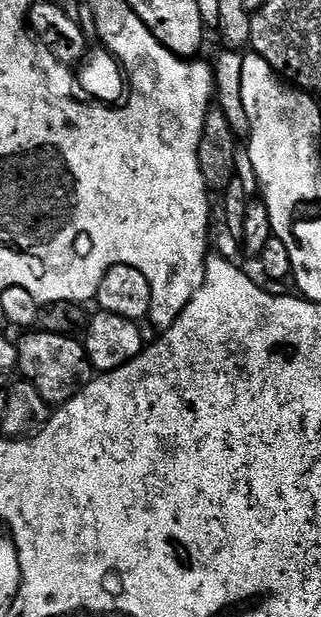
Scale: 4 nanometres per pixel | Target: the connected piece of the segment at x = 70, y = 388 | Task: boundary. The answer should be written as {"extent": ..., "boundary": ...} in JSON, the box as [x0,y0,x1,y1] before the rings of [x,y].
{"extent":[17,329,92,409],"boundary":[[[41,329],[31,330],[23,335],[26,336],[17,340],[17,370],[22,371],[21,378],[25,382],[36,385],[36,393],[44,397],[51,409],[57,409],[72,401],[76,393],[80,393],[89,385],[92,368],[86,356],[85,346],[75,336],[57,335]]]}

